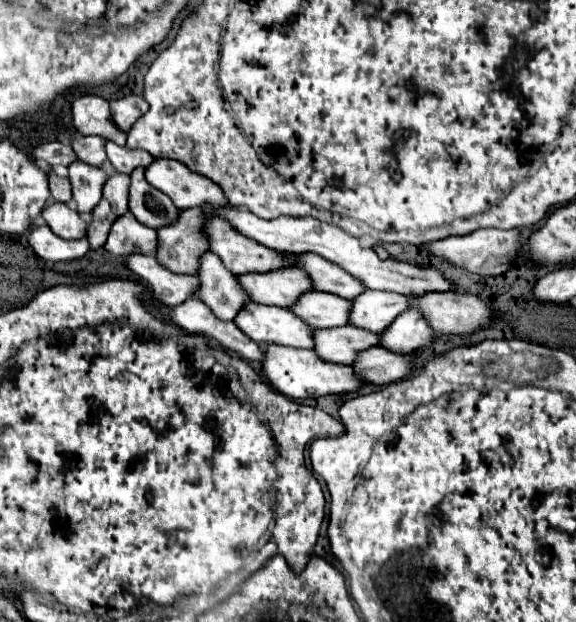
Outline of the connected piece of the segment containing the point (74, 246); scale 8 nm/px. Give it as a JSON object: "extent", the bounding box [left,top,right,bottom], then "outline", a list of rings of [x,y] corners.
{"extent":[28,225,88,261],"outline":[[[36,225],[30,229],[28,235],[28,243],[30,247],[36,251],[36,255],[44,261],[74,261],[80,259],[88,253],[88,241],[86,239],[78,239],[78,241],[64,241],[58,239],[58,235],[54,235],[50,231],[50,227],[46,225]]]}

